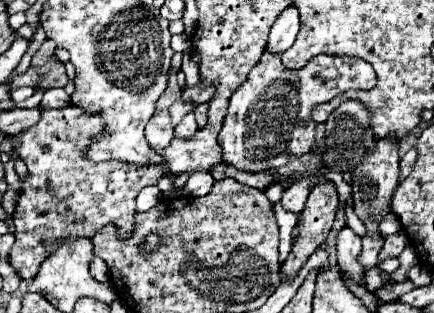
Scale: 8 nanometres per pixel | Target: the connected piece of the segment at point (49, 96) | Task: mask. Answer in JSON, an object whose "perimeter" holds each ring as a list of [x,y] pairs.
{"perimeter":[[[52,88],[52,90],[46,90],[44,96],[42,96],[42,102],[40,102],[40,108],[66,108],[70,106],[70,96],[66,94],[64,88]]]}

